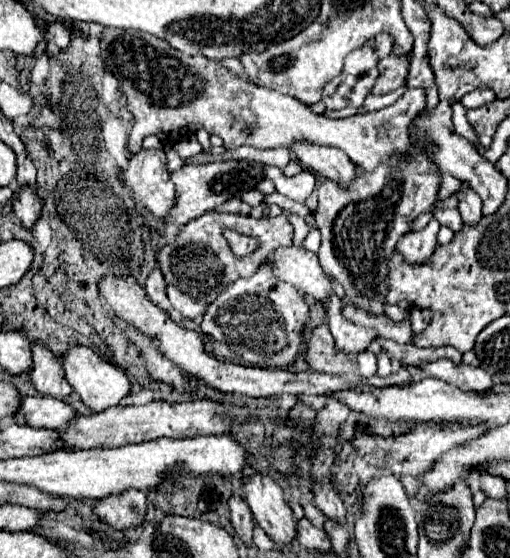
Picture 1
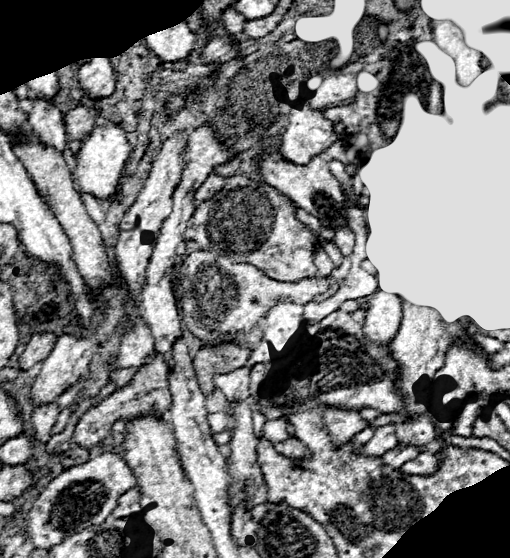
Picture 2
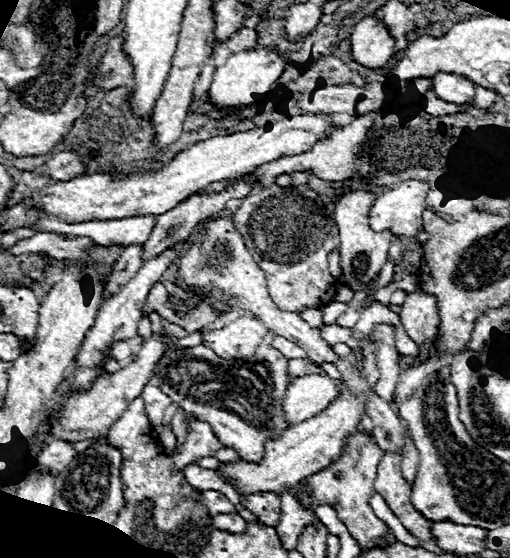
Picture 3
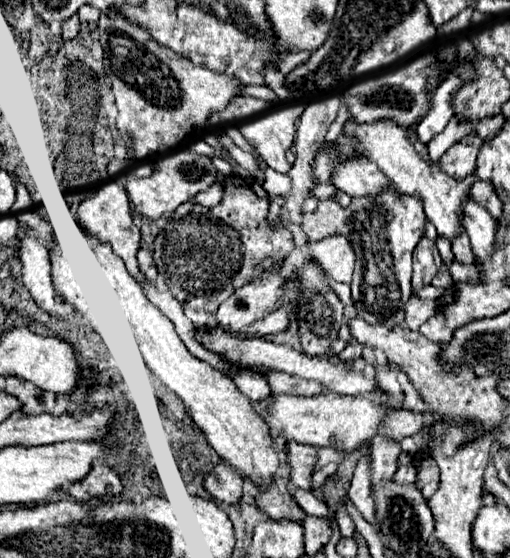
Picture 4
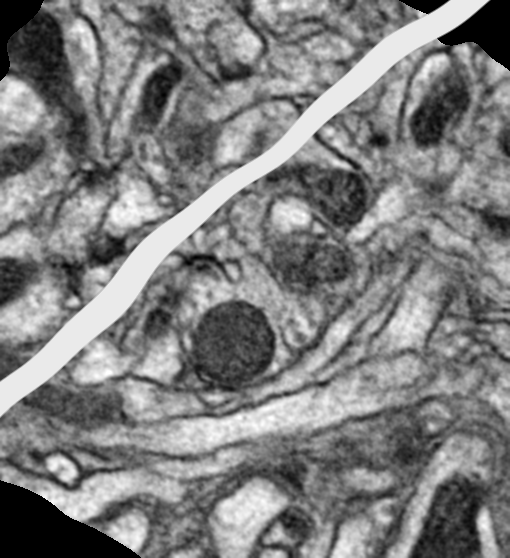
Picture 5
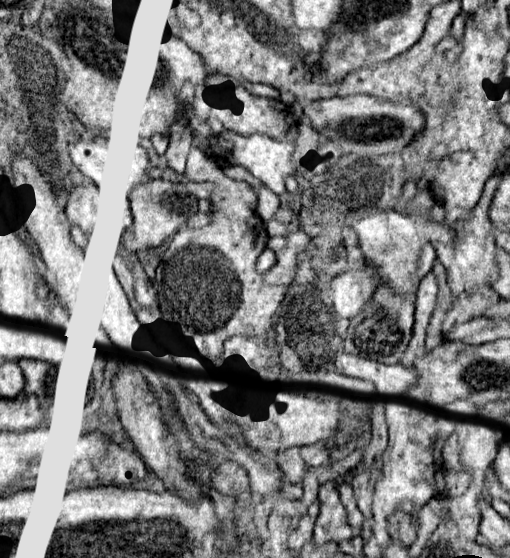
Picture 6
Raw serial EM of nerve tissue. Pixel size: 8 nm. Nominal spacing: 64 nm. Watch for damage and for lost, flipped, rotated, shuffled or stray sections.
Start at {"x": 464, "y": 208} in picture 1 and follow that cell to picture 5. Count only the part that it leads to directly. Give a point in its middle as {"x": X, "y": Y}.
{"x": 332, "y": 43}

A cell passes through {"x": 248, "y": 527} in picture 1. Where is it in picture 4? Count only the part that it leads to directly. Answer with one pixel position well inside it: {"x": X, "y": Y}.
{"x": 226, "y": 484}

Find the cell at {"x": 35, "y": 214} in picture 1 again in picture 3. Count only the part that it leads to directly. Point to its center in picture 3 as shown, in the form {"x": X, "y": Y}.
{"x": 330, "y": 99}

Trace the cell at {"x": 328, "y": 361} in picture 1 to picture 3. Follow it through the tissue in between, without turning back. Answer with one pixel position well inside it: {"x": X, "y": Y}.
{"x": 190, "y": 311}

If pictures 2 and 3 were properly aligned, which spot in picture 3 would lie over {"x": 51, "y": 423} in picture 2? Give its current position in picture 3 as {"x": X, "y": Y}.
{"x": 10, "y": 232}

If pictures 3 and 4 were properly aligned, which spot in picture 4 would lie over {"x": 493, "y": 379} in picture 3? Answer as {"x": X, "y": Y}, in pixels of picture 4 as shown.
{"x": 263, "y": 35}

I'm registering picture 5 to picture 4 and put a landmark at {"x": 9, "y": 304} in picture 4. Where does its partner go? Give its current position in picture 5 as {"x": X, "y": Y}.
{"x": 191, "y": 503}

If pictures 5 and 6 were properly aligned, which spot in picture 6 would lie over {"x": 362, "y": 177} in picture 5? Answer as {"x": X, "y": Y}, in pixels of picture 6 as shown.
{"x": 405, "y": 342}

